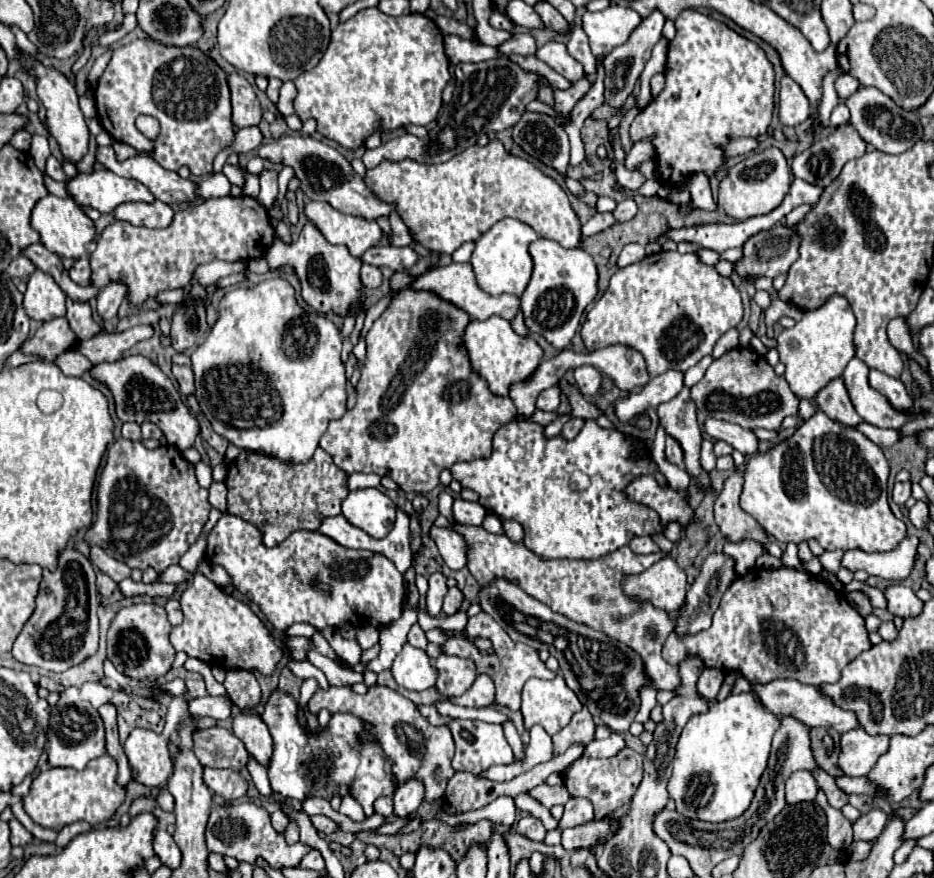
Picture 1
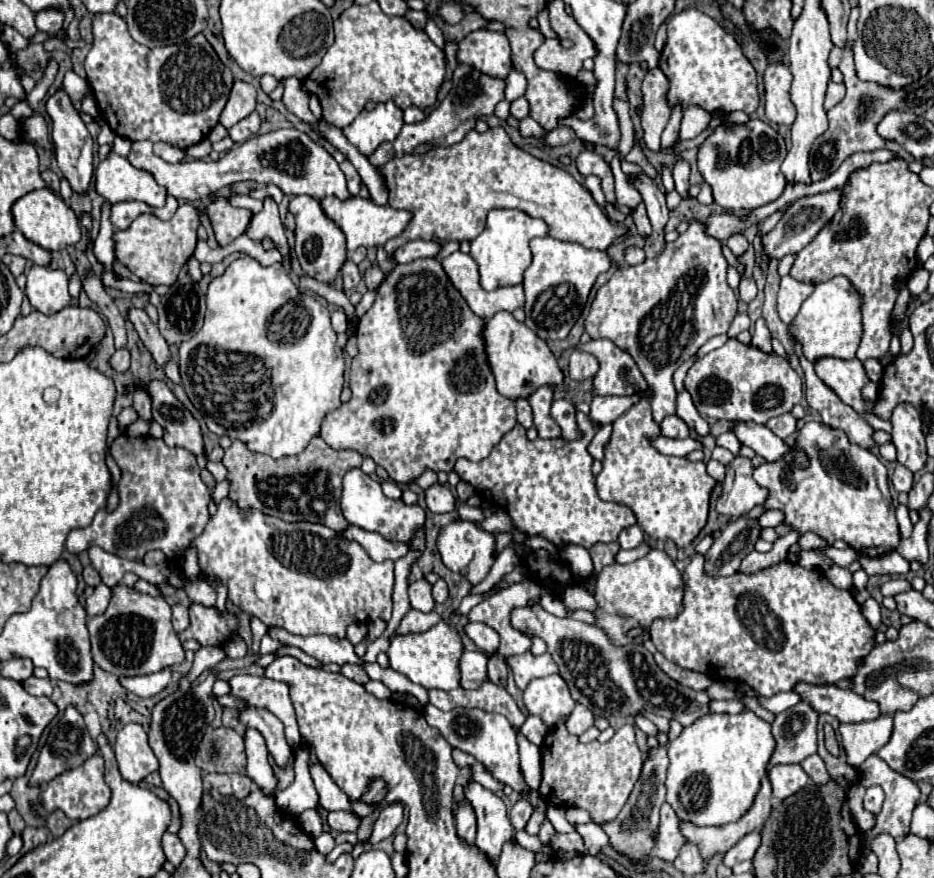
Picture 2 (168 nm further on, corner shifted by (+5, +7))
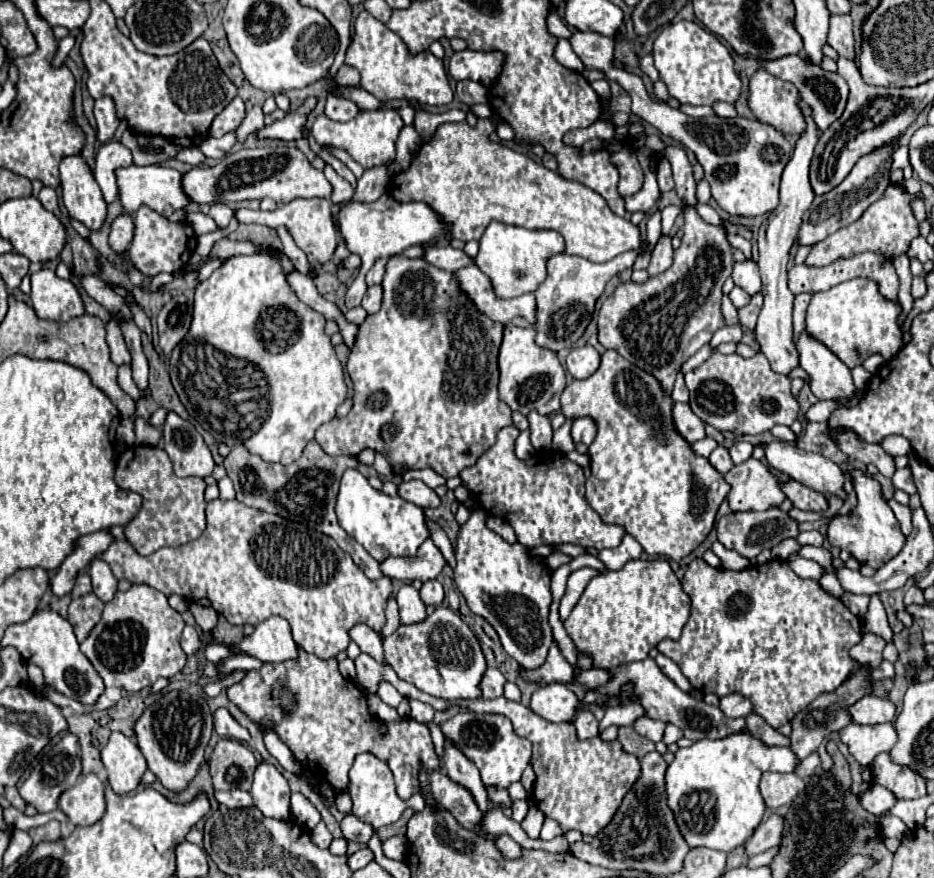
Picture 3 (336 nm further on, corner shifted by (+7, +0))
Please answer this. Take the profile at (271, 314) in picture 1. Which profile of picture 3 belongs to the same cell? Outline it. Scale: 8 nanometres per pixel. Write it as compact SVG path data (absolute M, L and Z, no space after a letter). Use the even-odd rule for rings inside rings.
M234 255L230 257L220 269L216 269L206 281L202 281L196 287L194 293L194 319L192 319L192 327L188 331L188 335L184 337L182 343L178 343L170 355L170 377L172 377L172 385L182 401L182 405L186 407L186 411L218 441L218 443L226 443L228 447L234 447L238 443L242 443L250 453L260 455L264 461L272 461L272 463L280 463L280 465L290 465L294 463L304 447L308 445L308 441L314 439L316 429L322 423L328 423L334 419L338 405L346 399L346 383L344 383L344 373L342 373L342 365L334 353L334 347L330 343L330 337L324 331L326 325L326 317L318 311L314 311L312 307L308 307L306 303L302 303L296 293L288 287L282 265L278 263L278 259L272 259L268 255Z

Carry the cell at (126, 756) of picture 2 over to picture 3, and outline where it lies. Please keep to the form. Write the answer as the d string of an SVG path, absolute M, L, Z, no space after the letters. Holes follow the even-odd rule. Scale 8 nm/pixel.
M122 733L110 735L110 741L102 751L102 761L108 771L108 783L118 795L134 791L148 769L140 747Z

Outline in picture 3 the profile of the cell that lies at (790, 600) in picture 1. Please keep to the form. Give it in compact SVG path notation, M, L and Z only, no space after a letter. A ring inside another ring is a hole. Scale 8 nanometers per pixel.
M694 559L682 579L682 589L686 591L686 595L690 597L690 619L684 627L684 633L678 641L672 639L662 639L662 643L658 643L658 651L662 655L666 655L668 659L672 659L684 673L684 677L690 681L690 685L702 693L716 693L718 697L730 695L730 693L740 693L744 697L748 697L754 703L754 713L758 713L766 723L770 723L774 729L778 729L780 725L788 723L798 711L806 709L810 701L814 701L818 695L834 691L836 687L840 687L850 675L854 675L854 671L858 671L858 663L854 663L854 659L850 659L850 647L854 647L856 643L862 641L862 627L860 627L860 619L856 615L852 615L848 611L848 607L832 597L830 593L826 593L818 581L812 579L800 579L786 561L770 561L764 565L754 565L748 567L744 571L728 571L728 569L716 569L712 565L708 565L704 559Z

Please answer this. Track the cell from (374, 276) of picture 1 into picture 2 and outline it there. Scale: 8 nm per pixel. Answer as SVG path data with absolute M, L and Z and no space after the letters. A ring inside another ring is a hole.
M370 266L366 272L364 272L364 282L368 286L368 290L376 290L382 282L384 282L386 274L378 268L378 266Z

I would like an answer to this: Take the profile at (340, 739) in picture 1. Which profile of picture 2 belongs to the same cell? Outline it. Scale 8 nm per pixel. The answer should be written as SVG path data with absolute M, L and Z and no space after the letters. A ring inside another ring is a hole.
M250 708L238 714L238 720L246 728L254 728L262 734L268 752L274 756L278 766L284 766L286 762L292 760L292 750L284 740L284 726L276 716L272 716L264 708Z

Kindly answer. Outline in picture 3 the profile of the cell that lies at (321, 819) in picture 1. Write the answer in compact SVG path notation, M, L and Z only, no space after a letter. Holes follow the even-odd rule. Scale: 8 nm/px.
M346 815L340 821L340 829L342 829L342 837L348 841L356 841L356 843L368 843L370 837L374 835L374 829L370 827L370 823L360 821L356 815Z

